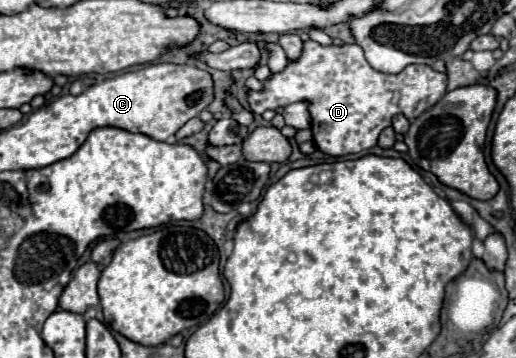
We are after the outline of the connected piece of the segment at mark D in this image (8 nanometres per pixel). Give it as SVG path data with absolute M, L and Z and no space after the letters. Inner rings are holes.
M308 39L298 59L290 59L284 71L270 73L260 91L248 91L248 107L252 113L280 109L284 105L304 101L312 117L314 145L332 157L360 155L376 145L384 127L392 125L396 113L416 119L428 107L436 105L446 93L446 73L434 71L430 65L408 65L400 75L386 75L368 65L358 45L320 45Z

